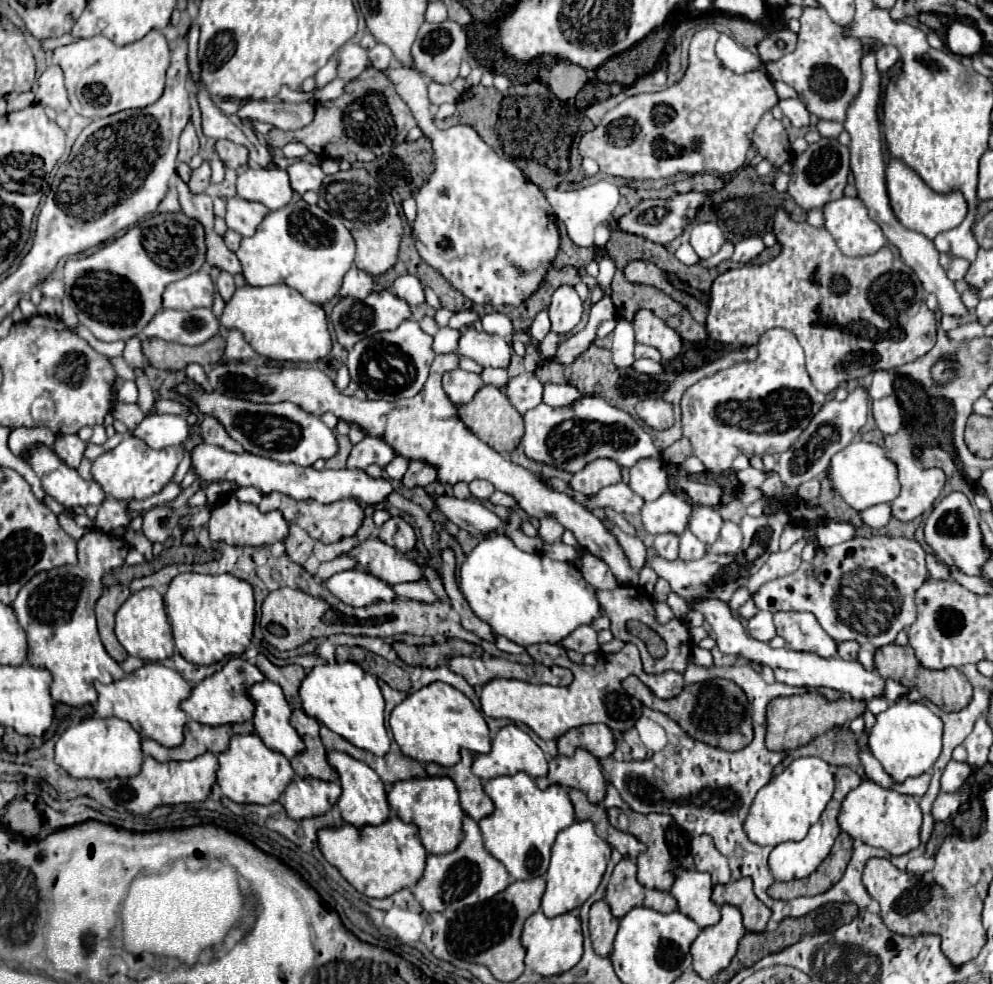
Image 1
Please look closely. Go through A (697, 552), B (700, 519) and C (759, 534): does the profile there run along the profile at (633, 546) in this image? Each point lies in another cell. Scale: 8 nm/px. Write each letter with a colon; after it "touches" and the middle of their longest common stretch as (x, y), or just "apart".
A: apart
B: apart
C: touches (645, 556)

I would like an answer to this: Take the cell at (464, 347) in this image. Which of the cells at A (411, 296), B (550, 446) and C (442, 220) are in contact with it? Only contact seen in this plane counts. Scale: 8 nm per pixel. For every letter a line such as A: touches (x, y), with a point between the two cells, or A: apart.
A: apart
B: apart
C: apart

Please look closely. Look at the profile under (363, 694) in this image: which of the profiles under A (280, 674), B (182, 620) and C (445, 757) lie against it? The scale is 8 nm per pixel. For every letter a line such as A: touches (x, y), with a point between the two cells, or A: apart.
A: touches (298, 690)
B: apart
C: touches (390, 735)

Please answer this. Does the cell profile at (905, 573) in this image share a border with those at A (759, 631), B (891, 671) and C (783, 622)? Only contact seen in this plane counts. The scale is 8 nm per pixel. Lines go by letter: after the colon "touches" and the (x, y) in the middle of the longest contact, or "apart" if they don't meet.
A: touches (767, 610)
B: touches (884, 645)
C: touches (816, 620)

